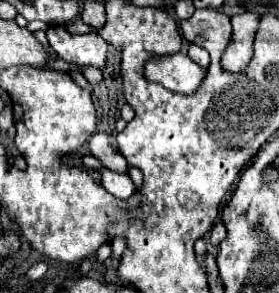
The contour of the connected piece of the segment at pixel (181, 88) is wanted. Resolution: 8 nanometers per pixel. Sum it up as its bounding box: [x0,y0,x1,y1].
[144,50,206,94]

